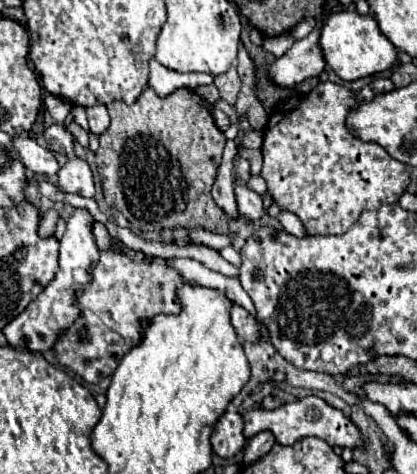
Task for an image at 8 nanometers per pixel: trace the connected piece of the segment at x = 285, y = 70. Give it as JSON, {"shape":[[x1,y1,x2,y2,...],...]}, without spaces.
{"shape":[[318,20,314,30,306,38,296,40,282,58,274,60,274,64,270,66,270,76,278,86,292,88,304,82,306,78,320,76,324,72,326,62,322,48,318,46,320,28,322,28,322,20]]}

